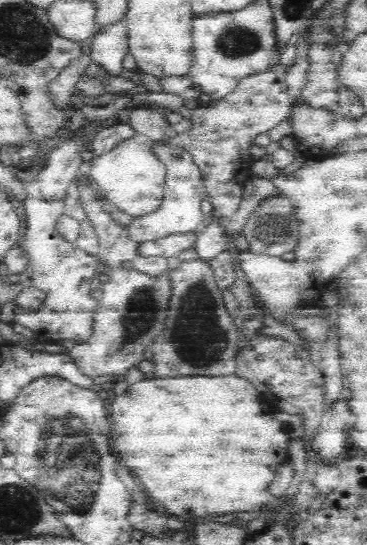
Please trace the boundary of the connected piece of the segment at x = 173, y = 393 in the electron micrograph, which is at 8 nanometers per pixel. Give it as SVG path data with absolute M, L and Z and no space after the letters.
M235 374L229 376L177 376L177 377L151 377L144 378L141 382L129 385L127 390L118 396L113 396L115 400L111 400L108 414L111 414L109 422L113 424L113 446L121 458L121 464L127 466L131 470L131 474L141 482L145 494L159 502L167 514L177 520L192 518L205 518L205 516L213 516L213 514L233 514L233 512L249 512L250 510L261 509L263 504L271 498L270 484L275 480L277 467L288 462L288 451L290 437L286 424L277 421L272 415L272 411L267 408L263 409L263 404L257 400L259 392L251 384L249 379L237 376Z

